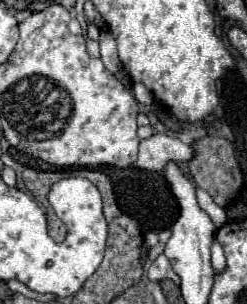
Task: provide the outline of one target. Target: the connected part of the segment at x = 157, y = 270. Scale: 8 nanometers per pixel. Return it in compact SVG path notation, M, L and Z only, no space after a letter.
M163 254L157 256L157 260L151 264L147 276L149 276L149 280L163 280L163 278L169 278L169 280L173 280L175 284L179 284L179 276L173 272L169 260L167 260Z

